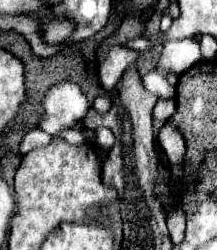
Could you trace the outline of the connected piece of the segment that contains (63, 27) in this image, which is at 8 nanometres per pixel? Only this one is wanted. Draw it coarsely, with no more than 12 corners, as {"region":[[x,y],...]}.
{"region":[[46,16],[44,36],[48,44],[60,44],[74,30],[70,20]]}

